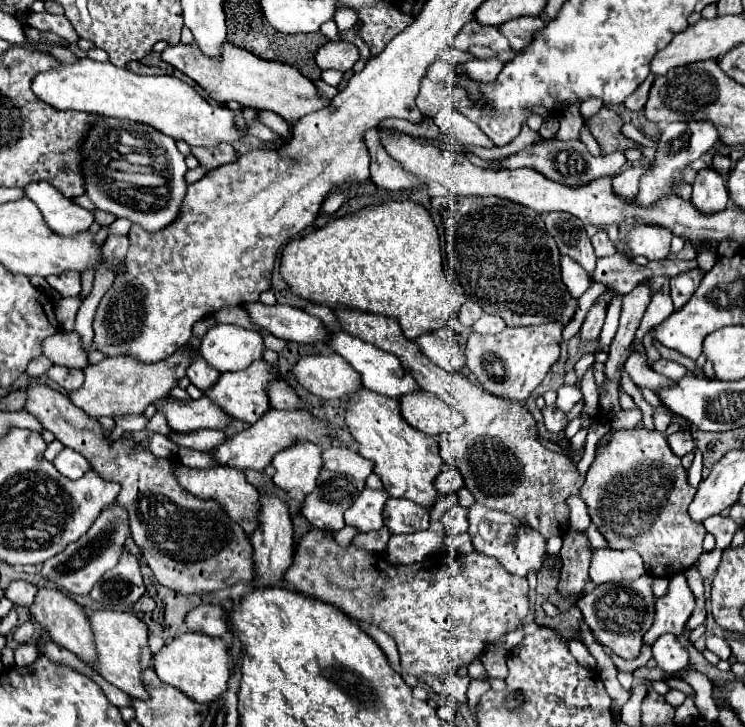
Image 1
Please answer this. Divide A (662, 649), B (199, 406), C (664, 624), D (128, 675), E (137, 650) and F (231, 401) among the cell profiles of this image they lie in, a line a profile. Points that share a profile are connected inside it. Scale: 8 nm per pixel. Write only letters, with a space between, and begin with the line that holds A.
A
B
C
D E
F

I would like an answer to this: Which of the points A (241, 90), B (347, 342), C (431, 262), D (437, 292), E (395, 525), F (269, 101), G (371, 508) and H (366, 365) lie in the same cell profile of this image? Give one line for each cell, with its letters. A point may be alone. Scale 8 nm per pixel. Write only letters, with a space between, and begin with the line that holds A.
A F
B H
C D
E
G

